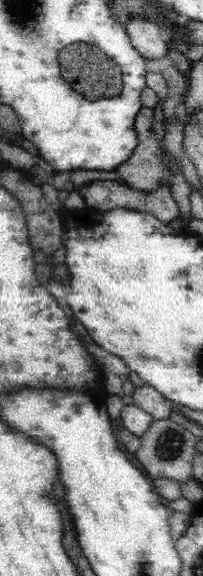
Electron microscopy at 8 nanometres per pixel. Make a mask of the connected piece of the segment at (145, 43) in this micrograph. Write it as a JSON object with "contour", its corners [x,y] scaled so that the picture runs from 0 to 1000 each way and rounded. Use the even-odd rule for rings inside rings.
{"contour":[[[640,31],[621,38],[616,50],[660,83],[719,104],[759,104],[828,92],[828,76],[754,35]]]}

